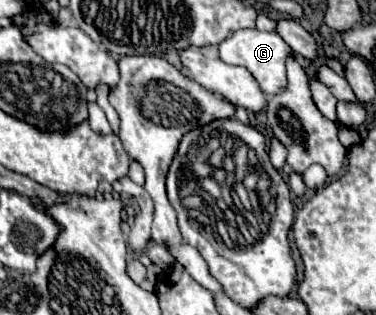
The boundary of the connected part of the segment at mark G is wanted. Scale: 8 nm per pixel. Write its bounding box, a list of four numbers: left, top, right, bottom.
[219,29,297,95]

